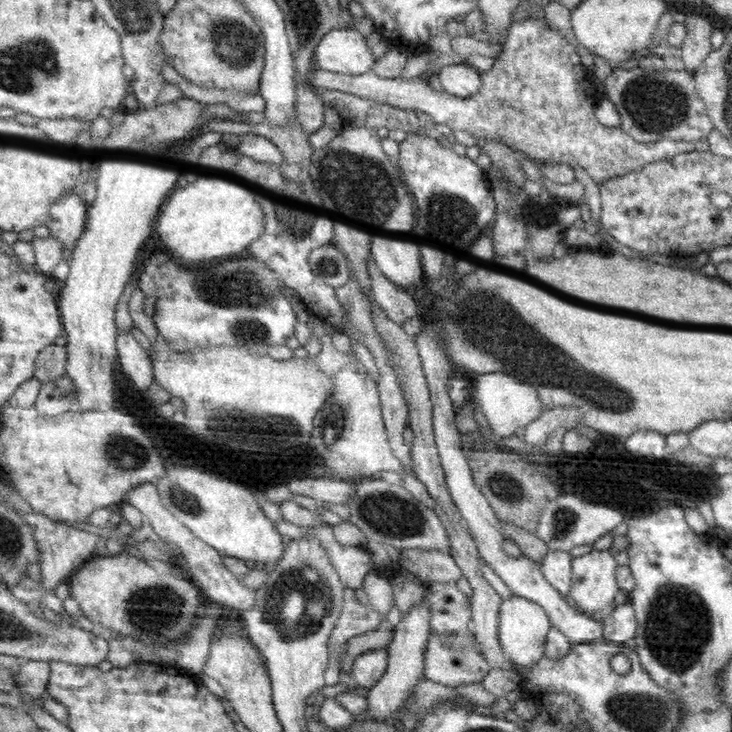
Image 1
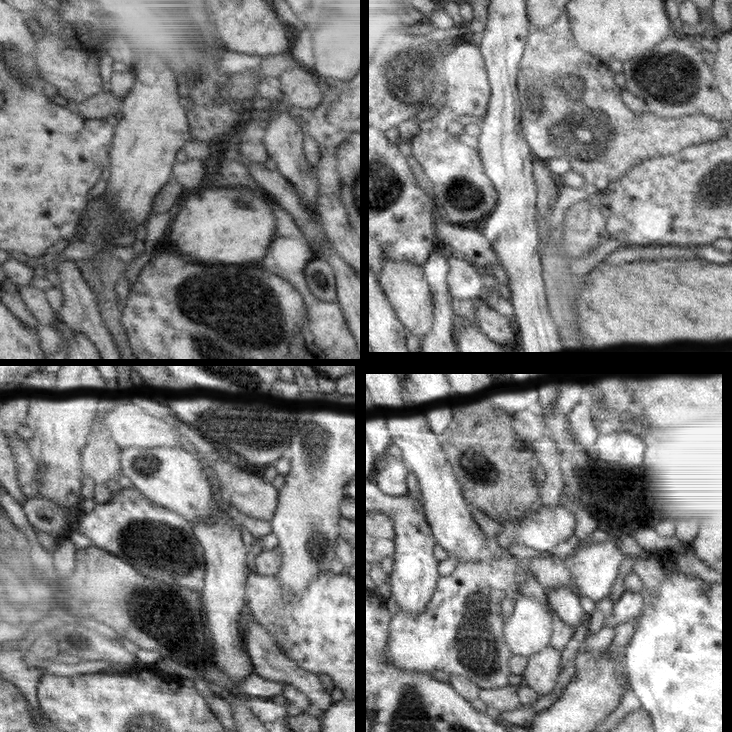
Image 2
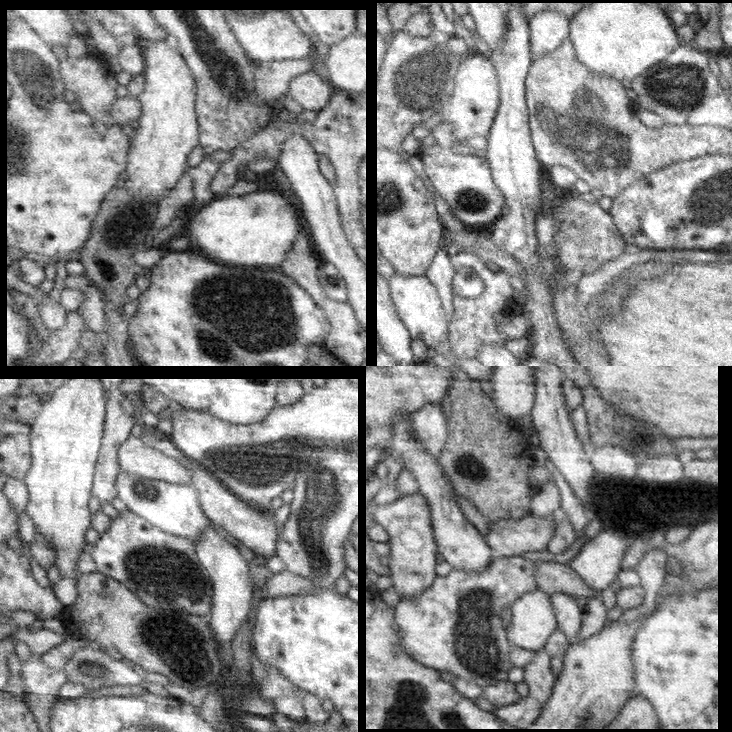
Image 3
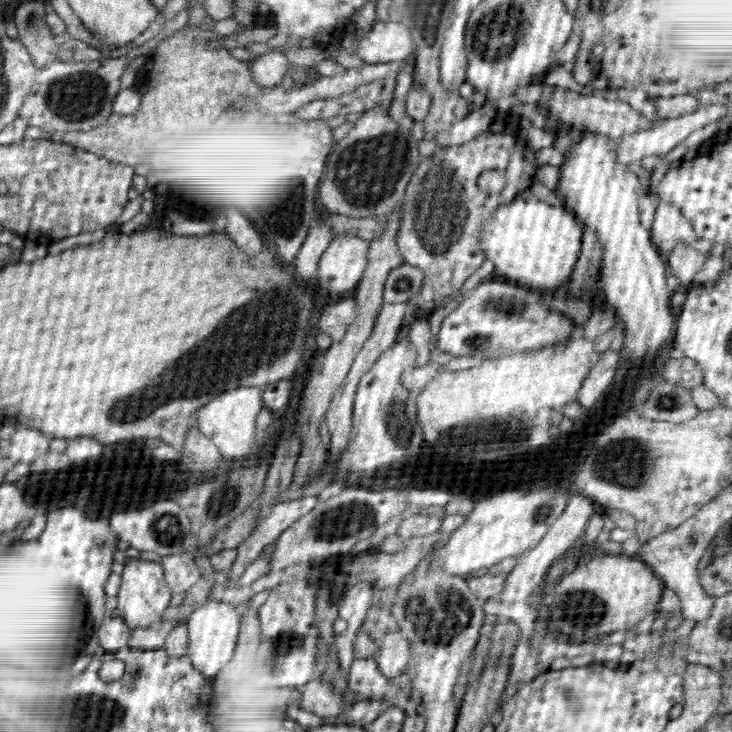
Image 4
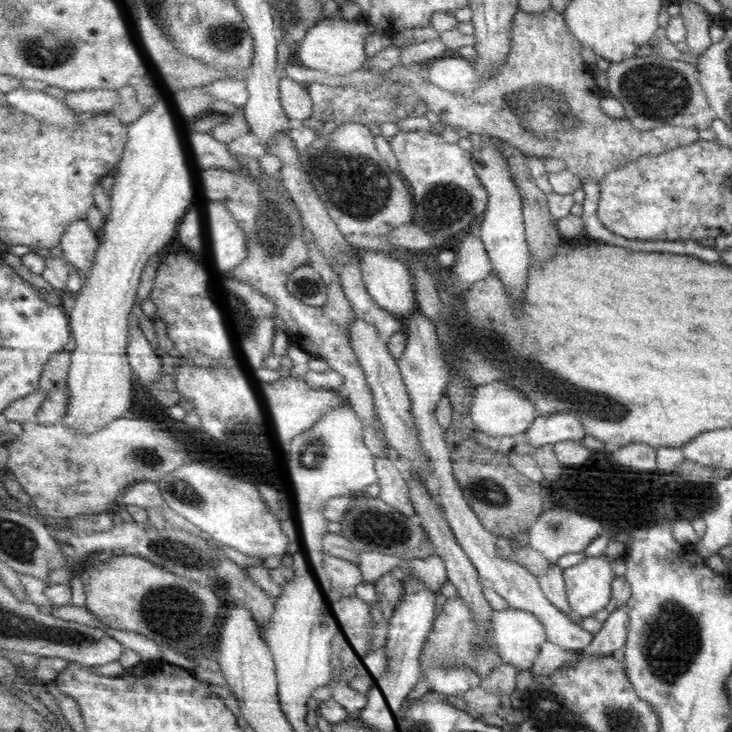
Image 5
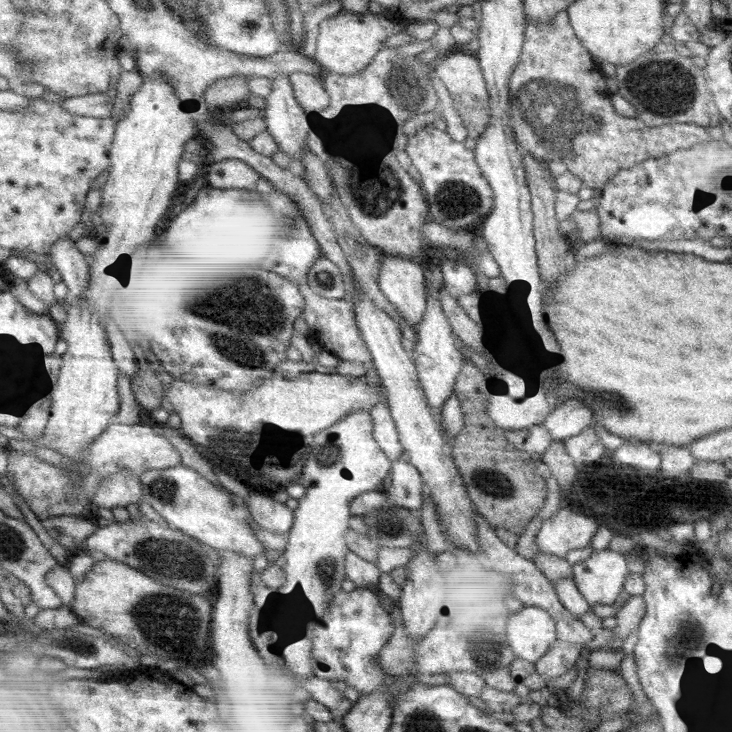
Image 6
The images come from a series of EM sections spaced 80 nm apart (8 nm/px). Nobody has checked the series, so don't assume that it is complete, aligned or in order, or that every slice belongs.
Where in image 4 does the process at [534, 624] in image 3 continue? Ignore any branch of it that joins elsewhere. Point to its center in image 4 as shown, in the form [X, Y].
[213, 629]

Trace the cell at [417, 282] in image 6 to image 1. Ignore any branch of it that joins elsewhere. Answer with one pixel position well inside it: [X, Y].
[396, 251]

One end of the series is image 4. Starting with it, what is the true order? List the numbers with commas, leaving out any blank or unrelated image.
4, 1, 5, 6, 2, 3

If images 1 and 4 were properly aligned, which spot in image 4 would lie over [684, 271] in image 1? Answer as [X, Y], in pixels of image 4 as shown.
[44, 255]

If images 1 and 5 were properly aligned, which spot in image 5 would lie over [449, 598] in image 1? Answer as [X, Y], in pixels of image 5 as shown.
[441, 606]

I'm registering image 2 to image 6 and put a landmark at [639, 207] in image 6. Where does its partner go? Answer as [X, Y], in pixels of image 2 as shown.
[643, 205]

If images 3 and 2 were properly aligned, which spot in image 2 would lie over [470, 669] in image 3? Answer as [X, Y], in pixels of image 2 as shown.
[473, 671]

